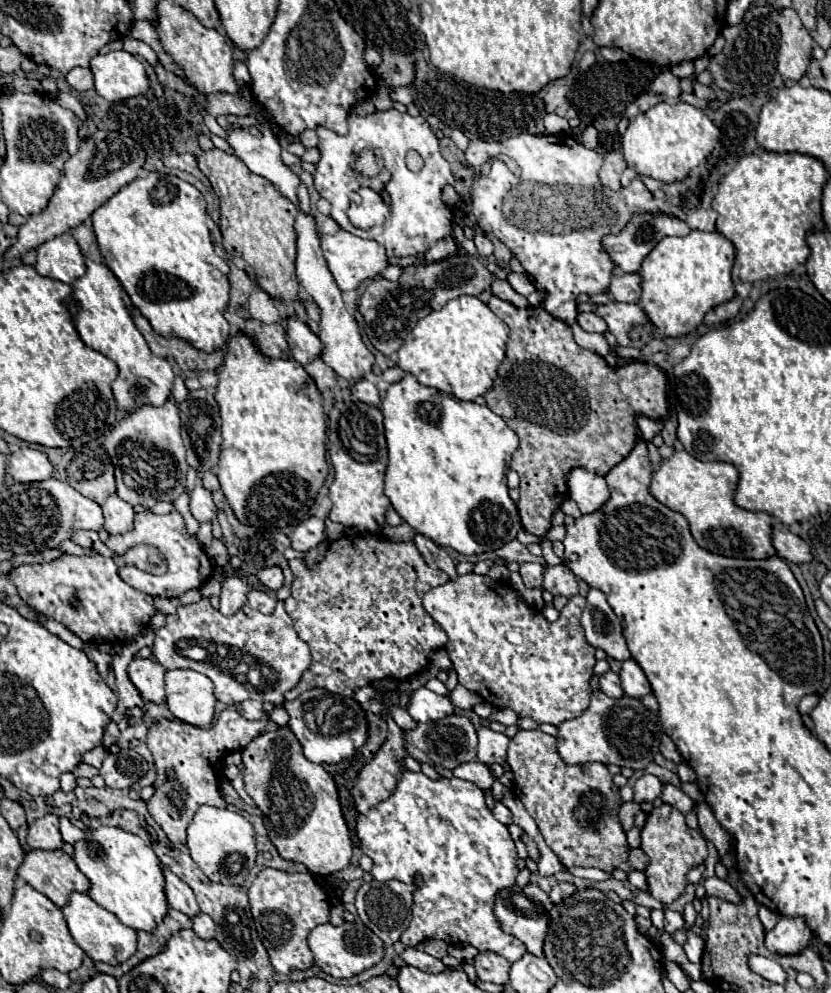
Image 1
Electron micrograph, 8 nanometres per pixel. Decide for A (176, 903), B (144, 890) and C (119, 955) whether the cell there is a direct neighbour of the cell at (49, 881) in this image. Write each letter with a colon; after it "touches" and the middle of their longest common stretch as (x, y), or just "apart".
A: apart
B: touches (81, 872)
C: touches (72, 892)

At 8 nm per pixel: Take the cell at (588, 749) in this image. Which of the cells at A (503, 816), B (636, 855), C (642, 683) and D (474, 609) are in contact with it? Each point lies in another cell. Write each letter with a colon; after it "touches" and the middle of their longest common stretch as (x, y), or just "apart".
A: apart
B: apart
C: touches (632, 697)
D: touches (580, 714)

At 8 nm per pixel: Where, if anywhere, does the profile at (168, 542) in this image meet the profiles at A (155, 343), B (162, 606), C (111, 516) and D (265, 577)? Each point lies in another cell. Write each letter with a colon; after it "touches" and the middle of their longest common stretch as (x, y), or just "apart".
A: apart
B: touches (165, 597)
C: touches (127, 531)
D: apart

